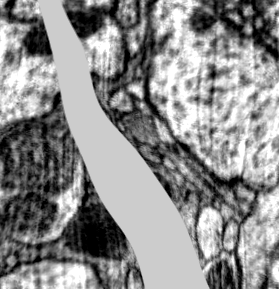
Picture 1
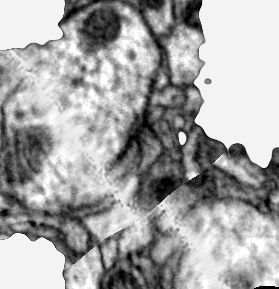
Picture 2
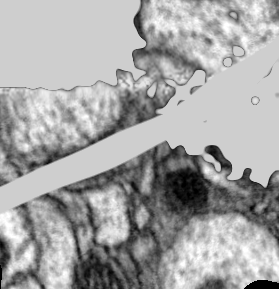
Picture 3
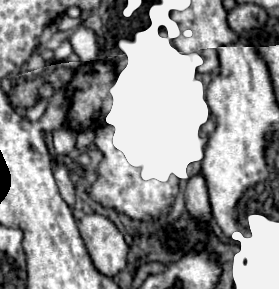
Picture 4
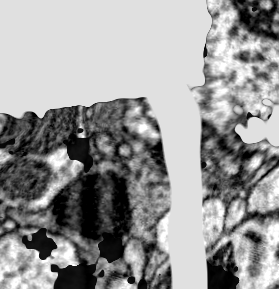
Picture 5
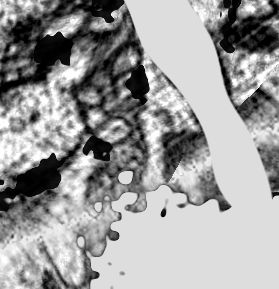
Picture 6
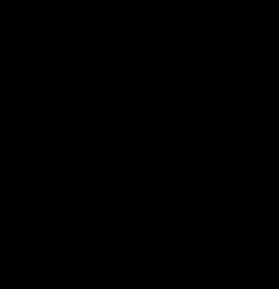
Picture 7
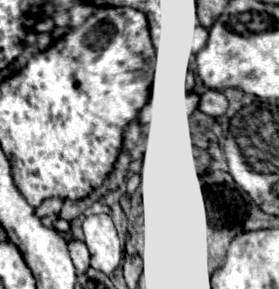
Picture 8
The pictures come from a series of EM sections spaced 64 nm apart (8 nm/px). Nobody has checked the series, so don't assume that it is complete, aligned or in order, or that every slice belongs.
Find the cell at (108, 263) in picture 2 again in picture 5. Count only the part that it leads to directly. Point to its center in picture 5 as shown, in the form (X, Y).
(234, 214)

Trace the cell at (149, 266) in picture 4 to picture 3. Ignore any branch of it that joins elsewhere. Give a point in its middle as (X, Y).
(142, 248)

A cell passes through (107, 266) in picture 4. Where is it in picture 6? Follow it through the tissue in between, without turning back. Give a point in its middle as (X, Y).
(71, 262)

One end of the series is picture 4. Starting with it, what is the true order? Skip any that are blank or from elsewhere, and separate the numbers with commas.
4, 6, 5, 1, 8, 3, 2

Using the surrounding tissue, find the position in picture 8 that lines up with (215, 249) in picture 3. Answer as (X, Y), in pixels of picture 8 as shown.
(260, 268)

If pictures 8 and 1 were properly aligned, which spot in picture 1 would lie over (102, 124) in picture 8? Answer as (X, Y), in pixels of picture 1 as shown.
(181, 117)

